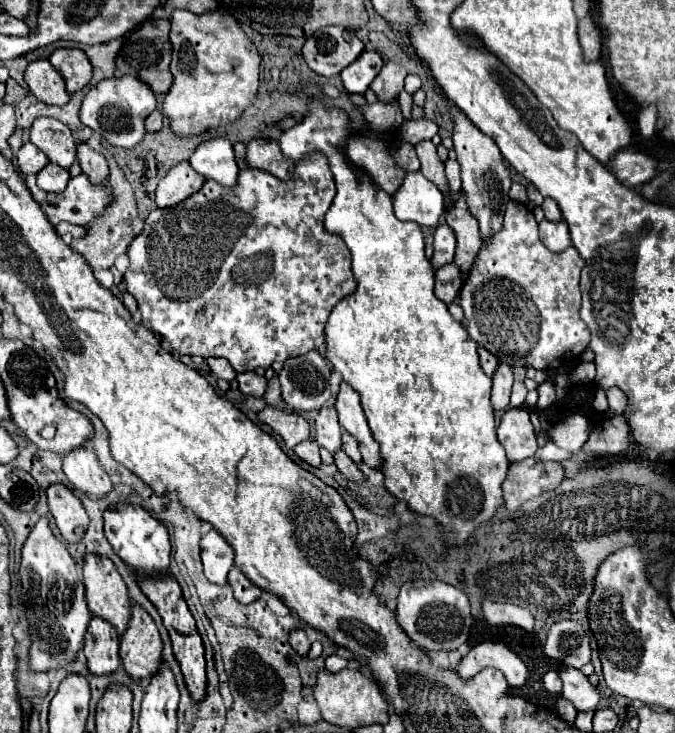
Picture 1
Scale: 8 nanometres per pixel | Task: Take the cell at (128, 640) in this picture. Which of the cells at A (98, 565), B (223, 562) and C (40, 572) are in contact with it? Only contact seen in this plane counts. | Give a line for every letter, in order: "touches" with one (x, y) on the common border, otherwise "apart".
A: touches (129, 620)
B: apart
C: apart

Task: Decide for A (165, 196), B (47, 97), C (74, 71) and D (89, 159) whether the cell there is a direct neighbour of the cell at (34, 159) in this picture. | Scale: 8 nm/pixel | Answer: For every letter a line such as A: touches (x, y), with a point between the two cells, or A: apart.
A: apart
B: apart
C: apart
D: apart

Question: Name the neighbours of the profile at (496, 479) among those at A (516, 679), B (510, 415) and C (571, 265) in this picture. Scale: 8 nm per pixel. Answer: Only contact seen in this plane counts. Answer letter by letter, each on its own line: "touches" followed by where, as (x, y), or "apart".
A: apart
B: touches (502, 446)
C: touches (469, 335)

